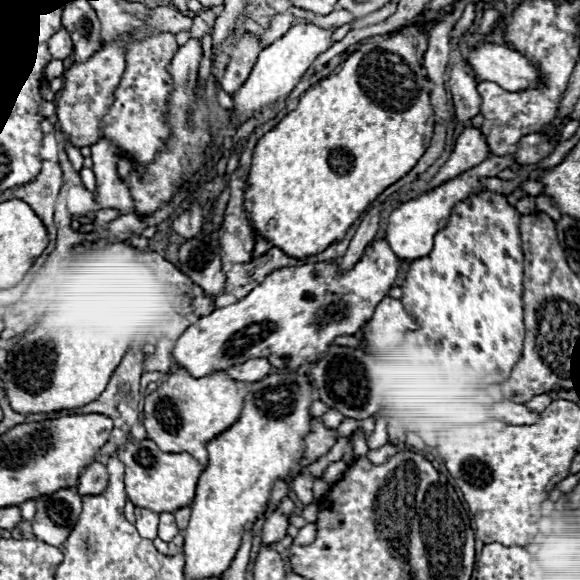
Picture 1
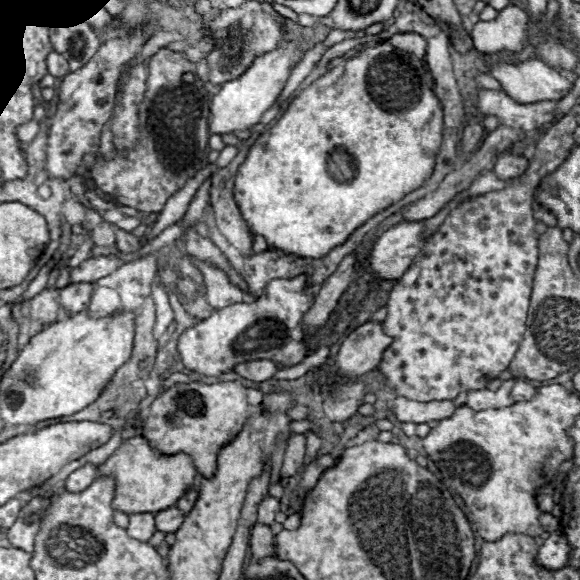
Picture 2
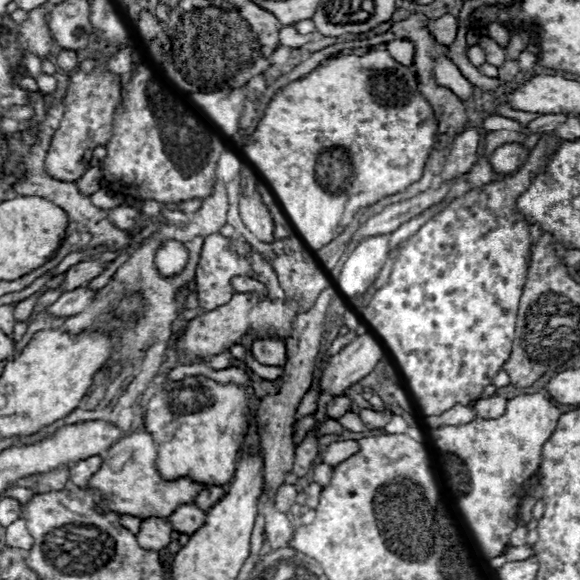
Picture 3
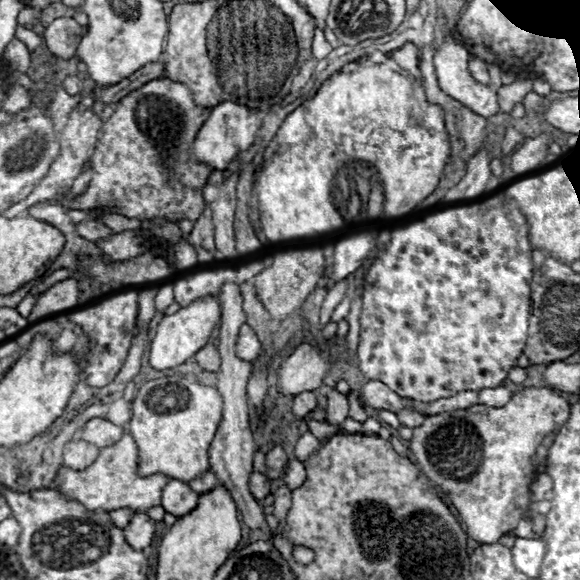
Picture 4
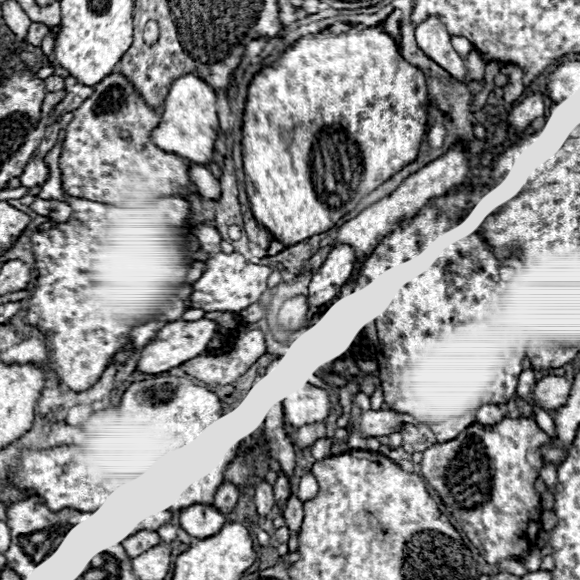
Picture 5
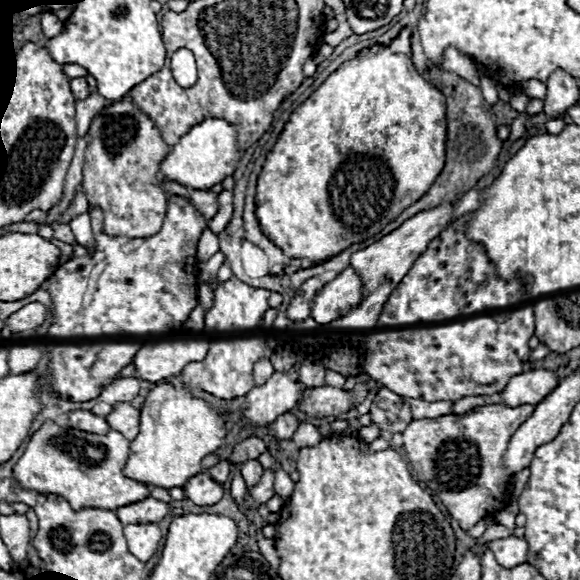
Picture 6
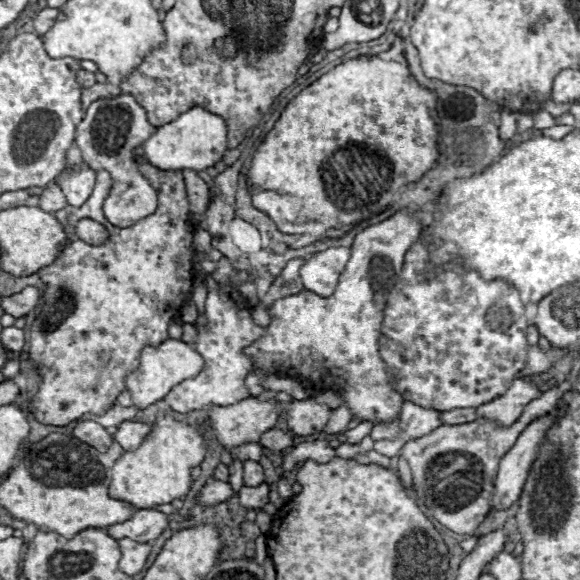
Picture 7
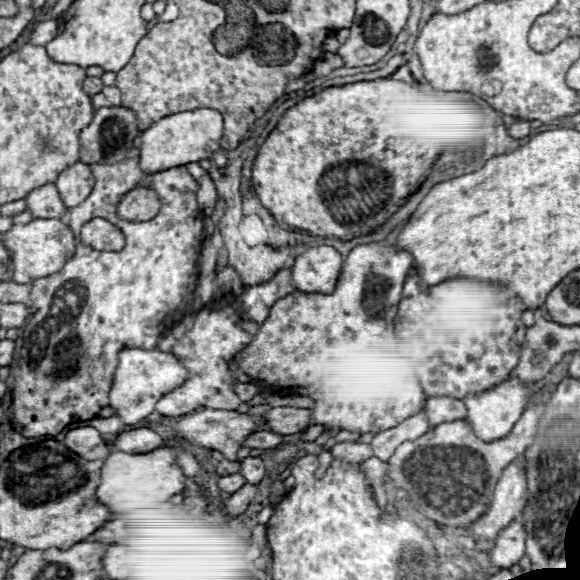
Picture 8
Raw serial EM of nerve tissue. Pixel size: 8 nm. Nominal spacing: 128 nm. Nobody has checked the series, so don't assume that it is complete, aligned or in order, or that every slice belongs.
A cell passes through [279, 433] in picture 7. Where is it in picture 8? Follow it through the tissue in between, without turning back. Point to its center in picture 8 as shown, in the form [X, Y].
[268, 440]

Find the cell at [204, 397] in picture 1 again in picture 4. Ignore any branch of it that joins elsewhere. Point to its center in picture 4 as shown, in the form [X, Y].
[178, 445]

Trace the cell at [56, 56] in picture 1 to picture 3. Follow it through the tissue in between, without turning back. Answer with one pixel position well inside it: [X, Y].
[67, 60]

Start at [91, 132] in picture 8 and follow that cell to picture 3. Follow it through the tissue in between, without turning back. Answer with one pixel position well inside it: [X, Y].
[165, 147]

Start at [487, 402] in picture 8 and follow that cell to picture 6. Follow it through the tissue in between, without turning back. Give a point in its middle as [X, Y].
[525, 390]

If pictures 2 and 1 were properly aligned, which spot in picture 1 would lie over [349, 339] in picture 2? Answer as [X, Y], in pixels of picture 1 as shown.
[357, 325]

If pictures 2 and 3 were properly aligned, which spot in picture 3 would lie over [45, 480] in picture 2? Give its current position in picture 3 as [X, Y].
[47, 478]

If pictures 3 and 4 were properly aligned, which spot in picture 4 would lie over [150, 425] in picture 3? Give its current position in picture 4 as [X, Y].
[139, 420]

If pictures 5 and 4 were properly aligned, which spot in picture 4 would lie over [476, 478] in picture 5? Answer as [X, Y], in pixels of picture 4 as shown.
[463, 458]

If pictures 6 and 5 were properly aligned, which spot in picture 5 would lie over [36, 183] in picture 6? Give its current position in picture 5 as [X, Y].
[8, 158]

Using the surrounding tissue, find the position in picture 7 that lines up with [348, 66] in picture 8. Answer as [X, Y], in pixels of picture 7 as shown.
[342, 50]

